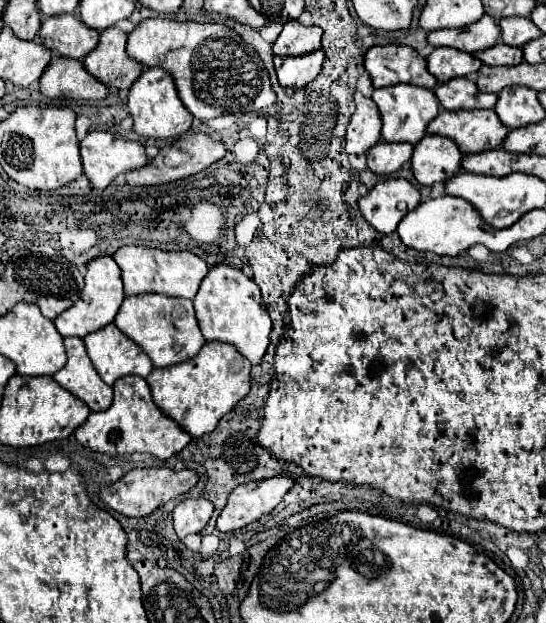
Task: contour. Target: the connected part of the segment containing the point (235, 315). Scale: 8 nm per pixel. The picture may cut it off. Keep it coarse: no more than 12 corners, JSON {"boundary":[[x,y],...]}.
{"boundary":[[211,266],[193,304],[205,340],[263,360],[271,320],[259,286]]}

